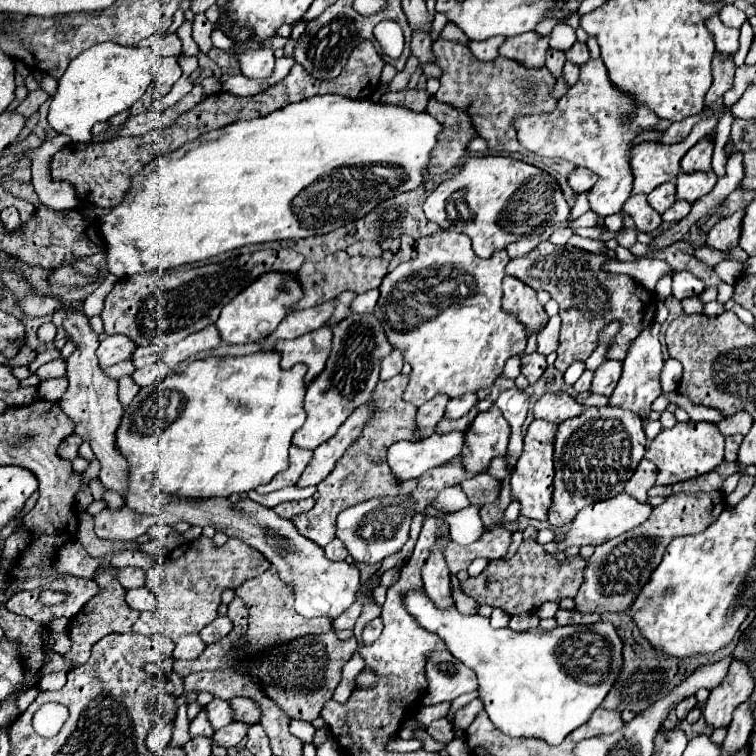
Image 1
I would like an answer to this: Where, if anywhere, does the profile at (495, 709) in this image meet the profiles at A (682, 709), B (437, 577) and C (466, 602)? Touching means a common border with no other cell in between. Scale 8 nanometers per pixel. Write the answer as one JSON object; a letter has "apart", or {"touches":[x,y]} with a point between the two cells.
{"A":"apart","B":{"touches":[434,601]},"C":{"touches":[464,613]}}

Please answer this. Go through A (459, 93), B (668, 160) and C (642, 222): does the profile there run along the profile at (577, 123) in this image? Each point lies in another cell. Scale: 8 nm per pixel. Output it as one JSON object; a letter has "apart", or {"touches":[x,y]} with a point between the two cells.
{"A":{"touches":[528,115]},"B":{"touches":[631,170]},"C":{"touches":[624,202]}}

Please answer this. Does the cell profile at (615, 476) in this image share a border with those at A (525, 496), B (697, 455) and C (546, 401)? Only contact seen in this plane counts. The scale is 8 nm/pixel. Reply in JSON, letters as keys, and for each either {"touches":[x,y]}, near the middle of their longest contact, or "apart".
{"A":{"touches":[553,472]},"B":{"touches":[645,450]},"C":{"touches":[573,416]}}

